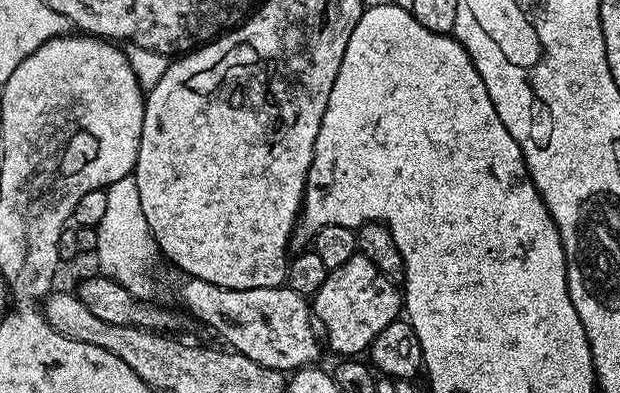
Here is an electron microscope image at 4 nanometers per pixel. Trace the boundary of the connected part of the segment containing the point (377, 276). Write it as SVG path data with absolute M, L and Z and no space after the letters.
M357 253L354 257L350 257L350 261L346 261L346 265L342 265L338 269L328 272L326 281L322 281L322 289L318 289L318 293L311 296L310 306L315 322L328 334L328 343L326 339L326 347L332 351L337 351L340 357L360 357L371 348L374 337L378 337L378 333L382 333L382 329L386 329L386 325L390 325L402 315L402 291L393 280L387 279L385 275L378 269L378 265L374 265L374 261L370 261L365 255Z

